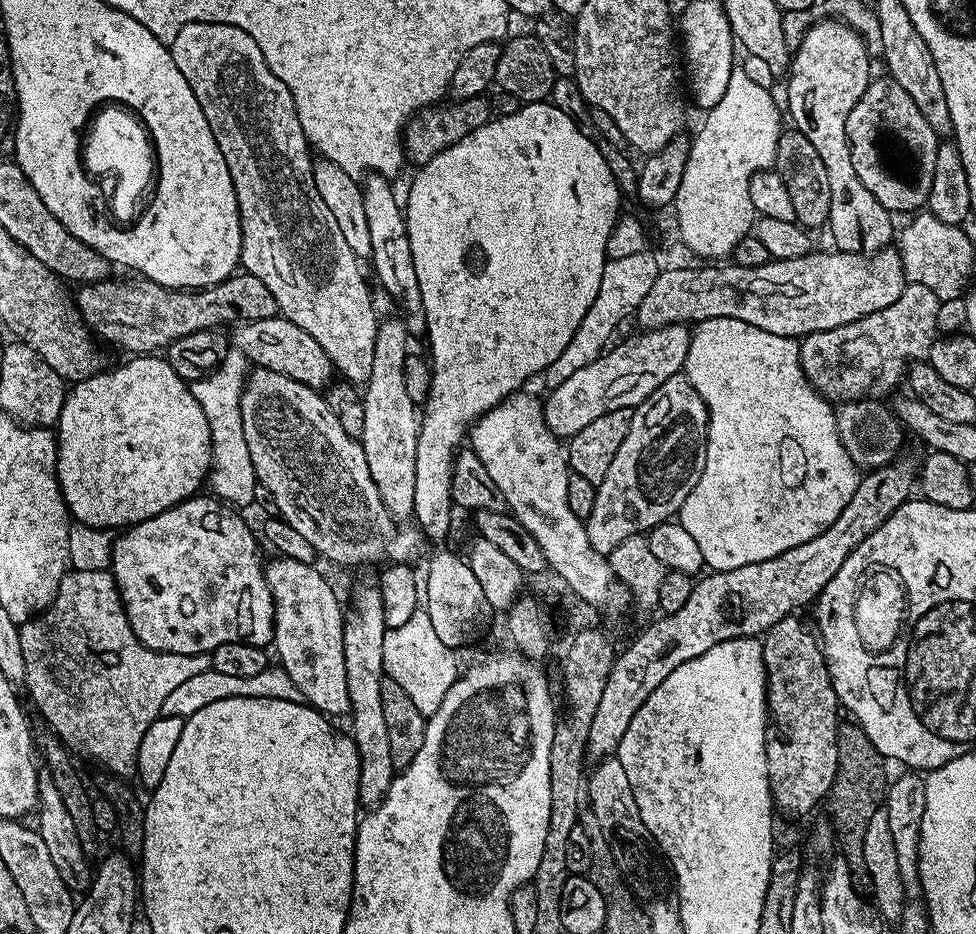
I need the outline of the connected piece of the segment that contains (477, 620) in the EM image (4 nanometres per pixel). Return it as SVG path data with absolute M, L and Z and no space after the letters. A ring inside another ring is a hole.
M436 552L432 556L432 561L428 564L428 585L423 585L423 595L428 595L428 601L423 601L423 611L427 612L430 623L434 626L434 631L438 633L440 639L447 648L461 650L467 644L472 644L488 628L494 616L494 610L490 602L486 602L486 594L482 594L482 586L478 586L478 578L474 578L474 570L468 568L467 559L455 556L452 552Z

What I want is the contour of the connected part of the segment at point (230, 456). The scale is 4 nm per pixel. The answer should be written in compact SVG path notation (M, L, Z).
M230 350L215 372L208 373L201 380L191 381L190 384L194 398L198 398L198 406L202 406L202 414L206 414L206 422L210 422L210 438L212 439L211 495L225 505L235 506L237 509L249 507L253 503L255 486L258 483L254 462L250 458L250 446L246 446L246 434L242 434L240 399L249 371L250 365L246 357L241 352Z

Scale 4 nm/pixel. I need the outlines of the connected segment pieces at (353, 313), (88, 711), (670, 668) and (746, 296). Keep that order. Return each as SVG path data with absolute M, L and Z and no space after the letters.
M190 22L182 26L178 36L170 45L170 51L178 70L182 70L182 78L190 82L190 90L194 90L194 98L198 98L198 106L202 106L202 114L206 114L206 122L210 122L210 130L214 134L214 142L218 142L218 150L222 150L222 158L226 158L226 170L230 170L230 178L234 182L234 194L238 198L238 210L240 211L240 229L242 230L242 246L240 247L240 264L243 271L254 274L254 278L262 278L266 282L270 294L274 294L274 302L280 307L279 315L284 319L294 322L294 326L302 326L322 350L332 359L333 369L337 373L344 372L343 379L353 386L363 386L370 378L370 366L374 366L374 338L376 337L376 325L378 315L376 308L372 305L372 296L368 293L368 284L360 273L361 257L350 250L346 238L342 238L341 232L330 210L322 203L318 194L318 186L314 186L314 174L312 166L314 163L314 152L308 143L306 134L298 122L298 114L294 106L294 98L290 90L275 76L266 66L262 58L262 50L258 50L258 42L246 34L246 30L229 24L215 24L214 22Z
M108 570L69 571L58 586L58 594L50 607L19 625L22 658L26 662L24 681L38 711L44 715L49 729L67 744L73 753L81 752L109 768L116 778L132 778L136 773L138 748L146 728L164 711L166 697L182 682L212 667L209 653L174 654L150 650L130 630L124 613L120 590Z
M903 460L869 471L861 479L858 490L854 490L854 498L850 498L846 510L842 510L838 519L826 530L822 530L818 538L810 538L810 542L802 542L802 546L794 546L794 550L786 550L774 558L766 558L750 566L738 566L738 570L709 571L708 576L701 575L701 580L697 579L692 585L690 598L679 610L661 615L661 620L656 620L649 628L642 629L629 642L628 649L621 651L612 664L610 678L606 678L606 690L602 690L598 710L594 710L590 722L587 755L591 759L593 756L593 761L599 762L615 754L622 742L622 734L626 734L626 726L630 726L630 718L638 714L638 706L642 706L642 702L646 702L646 698L650 698L650 694L654 694L660 683L670 678L670 674L674 674L674 670L678 670L682 662L690 662L690 658L706 654L706 650L710 650L710 646L718 646L718 642L737 640L743 636L763 637L780 619L799 613L799 608L806 607L808 603L809 607L819 600L830 578L838 574L842 562L846 562L846 558L850 558L857 546L870 538L870 534L874 534L874 530L878 530L878 526L882 526L886 518L890 518L890 514L894 514L894 510L898 510L898 506L902 506L913 495L914 464L912 468L910 461Z
M889 246L883 248L880 252L871 254L845 254L839 250L831 250L832 252L819 252L813 250L807 252L802 258L790 258L789 260L773 260L769 259L768 263L758 266L757 268L744 268L735 262L724 262L721 268L668 268L665 267L658 274L654 281L654 286L646 293L646 298L637 306L634 313L634 320L641 325L641 329L661 328L662 326L670 326L671 324L687 324L691 322L699 322L701 320L713 320L714 318L738 318L738 322L746 322L750 326L758 326L758 330L766 330L770 334L778 334L779 336L790 336L793 338L803 338L809 336L812 332L821 332L822 330L834 330L834 326L846 326L850 322L854 322L858 318L866 318L866 314L874 314L878 310L886 310L886 306L898 302L898 298L902 294L905 286L904 267L902 266L902 258L899 251L895 247Z

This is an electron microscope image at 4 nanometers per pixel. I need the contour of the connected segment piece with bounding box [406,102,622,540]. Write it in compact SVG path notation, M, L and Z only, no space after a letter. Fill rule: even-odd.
M537 102L535 104L524 104L515 112L509 116L497 116L490 118L482 126L478 126L478 130L474 130L470 134L466 134L466 138L462 138L458 142L454 142L454 146L450 146L446 150L442 150L442 154L438 154L434 158L430 158L430 162L419 165L416 177L412 180L412 193L408 196L408 204L406 200L406 223L408 225L408 237L410 238L410 246L412 247L412 257L414 258L414 274L418 274L418 290L422 294L422 306L424 307L424 327L426 329L426 337L428 336L428 348L432 351L430 355L430 367L432 369L432 385L428 391L428 399L424 401L422 405L422 415L419 417L420 433L418 434L418 458L416 459L416 477L414 478L414 506L412 511L414 513L414 520L424 527L425 532L434 540L444 540L448 536L448 527L452 524L452 512L454 513L454 505L452 502L452 461L461 447L462 441L465 439L466 433L471 429L472 425L480 419L481 416L485 416L489 408L498 406L506 397L511 396L512 393L521 391L525 387L524 383L527 382L531 376L539 377L543 373L544 369L550 366L552 362L563 350L566 349L567 343L574 338L574 332L578 330L579 323L582 322L582 318L586 315L586 310L590 308L590 304L594 301L595 294L598 293L599 282L602 281L602 272L604 263L606 261L607 254L607 239L610 238L611 232L614 230L616 223L621 219L622 213L620 213L620 199L622 199L622 193L620 191L619 184L616 183L614 174L610 174L610 166L606 166L606 158L602 158L600 153L599 143L595 139L593 141L582 129L576 125L573 117L567 116L562 110L558 110L550 102ZM473 400L474 403L480 404L477 408L469 410L465 416L452 416L448 420L448 424L452 428L447 428L444 425L444 412L460 412L464 408L464 404L468 404Z

